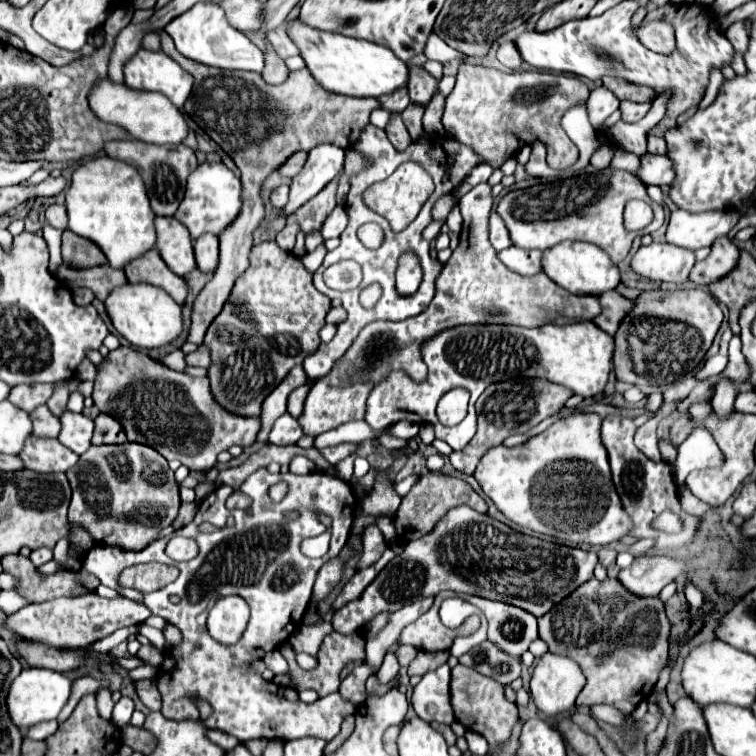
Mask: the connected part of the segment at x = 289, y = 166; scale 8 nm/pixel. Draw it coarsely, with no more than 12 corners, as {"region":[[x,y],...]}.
{"region":[[296,151],[278,169],[284,177],[294,177],[302,171],[306,151]]}

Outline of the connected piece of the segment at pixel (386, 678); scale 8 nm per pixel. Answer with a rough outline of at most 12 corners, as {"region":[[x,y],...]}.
{"region":[[386,653],[378,675],[382,685],[398,675],[394,653]]}

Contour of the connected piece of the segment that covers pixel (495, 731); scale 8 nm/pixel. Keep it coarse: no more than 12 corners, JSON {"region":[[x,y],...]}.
{"region":[[456,665],[456,721],[498,753],[518,721],[516,703],[478,671]]}

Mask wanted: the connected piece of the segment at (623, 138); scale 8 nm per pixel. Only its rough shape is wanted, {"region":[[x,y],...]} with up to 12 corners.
{"region":[[664,97],[640,123],[618,121],[610,141],[634,155],[646,155],[648,131],[664,117]]}

